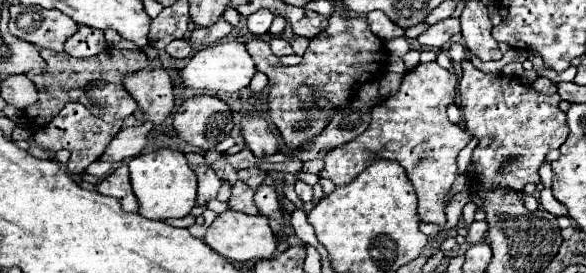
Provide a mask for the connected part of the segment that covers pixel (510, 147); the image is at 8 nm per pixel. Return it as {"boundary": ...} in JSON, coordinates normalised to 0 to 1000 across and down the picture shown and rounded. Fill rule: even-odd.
{"boundary":[[[800,216],[787,231],[787,253],[783,355],[790,443],[797,480],[817,509],[817,531],[807,553],[814,663],[831,692],[855,678],[882,700],[899,670],[920,670],[920,604],[927,604],[930,568],[940,546],[957,538],[961,509],[968,509],[968,451],[964,414],[954,399],[954,348],[923,348],[910,319],[882,304],[882,282],[862,267],[824,267],[811,253]],[[869,575],[882,575],[882,590],[852,634]]]}

